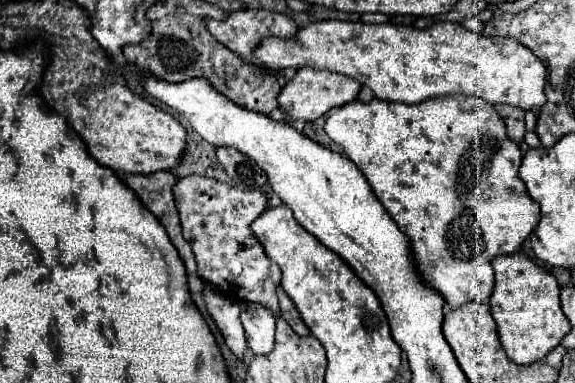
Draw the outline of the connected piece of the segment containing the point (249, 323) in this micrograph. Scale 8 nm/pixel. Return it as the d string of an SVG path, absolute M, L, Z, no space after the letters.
M251 302L241 306L241 324L245 328L247 346L253 354L269 354L275 344L275 316L273 312L259 304Z

